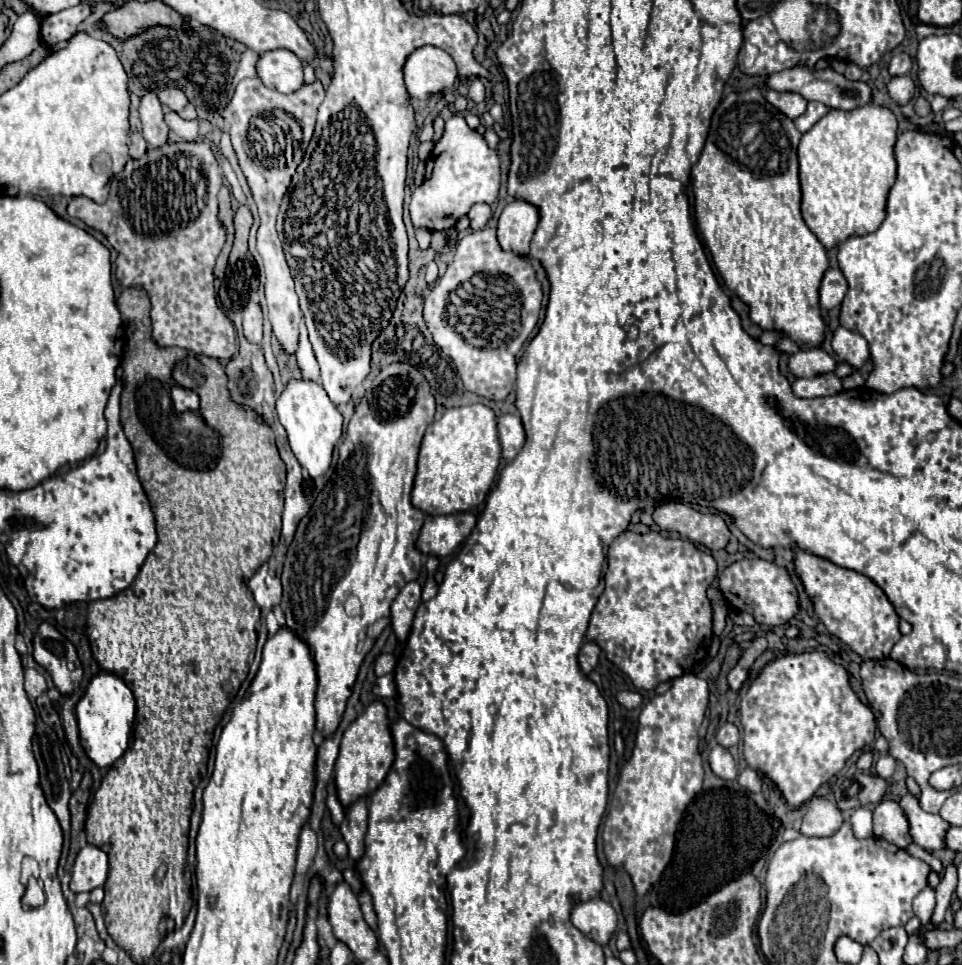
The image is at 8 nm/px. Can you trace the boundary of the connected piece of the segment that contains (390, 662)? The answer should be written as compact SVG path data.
M382 654L376 658L376 674L388 674L394 668L394 656L392 654Z

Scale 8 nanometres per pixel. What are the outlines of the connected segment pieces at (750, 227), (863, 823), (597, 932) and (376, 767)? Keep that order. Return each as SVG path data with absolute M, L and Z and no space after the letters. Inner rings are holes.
M752 88L740 96L726 96L712 116L706 146L700 160L692 168L692 186L696 224L712 254L714 266L724 278L724 284L750 308L754 324L764 331L773 329L782 332L794 340L800 350L808 350L820 348L824 342L824 320L818 304L818 290L822 276L828 270L828 256L826 248L810 232L800 212L802 192L796 156L800 136L802 134L796 130L794 122L764 100L760 88ZM746 150L754 150L754 156L746 156ZM770 160L776 160L774 170L768 170L762 176L752 170L764 168Z
M858 808L854 810L848 820L846 820L850 826L852 826L852 832L856 838L868 838L872 836L872 810L870 808Z
M592 898L574 904L570 912L570 920L580 932L584 932L586 936L590 936L602 946L608 944L610 936L616 930L616 912L602 898Z
M372 702L344 732L340 744L340 756L334 766L334 782L338 790L338 798L342 806L348 806L358 796L366 796L378 788L378 784L388 774L392 762L396 758L394 738L390 732L388 710L382 702Z

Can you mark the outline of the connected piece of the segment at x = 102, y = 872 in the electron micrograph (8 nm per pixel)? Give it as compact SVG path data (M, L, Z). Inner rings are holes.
M84 846L74 862L74 874L70 880L70 890L78 892L92 892L98 886L104 886L108 874L108 856L96 846Z

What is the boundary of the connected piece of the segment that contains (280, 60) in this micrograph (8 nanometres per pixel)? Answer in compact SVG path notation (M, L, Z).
M272 50L264 52L256 64L260 80L282 94L296 92L304 84L302 78L302 62L296 54L288 50Z

